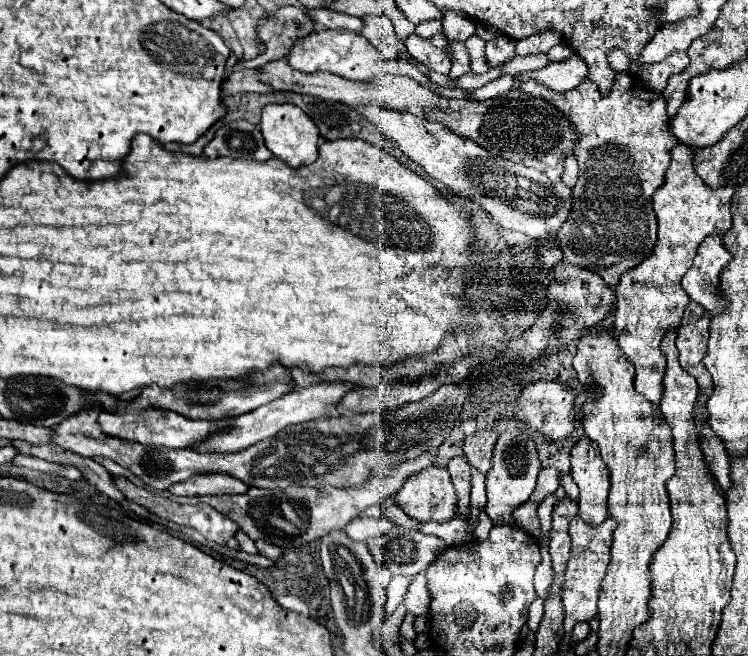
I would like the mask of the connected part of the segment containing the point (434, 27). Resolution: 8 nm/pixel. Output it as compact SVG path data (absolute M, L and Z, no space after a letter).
M425 20L425 22L417 24L415 34L417 34L417 36L421 36L421 38L431 38L431 36L439 34L441 30L443 30L443 26L441 26L441 22L439 22L439 20Z

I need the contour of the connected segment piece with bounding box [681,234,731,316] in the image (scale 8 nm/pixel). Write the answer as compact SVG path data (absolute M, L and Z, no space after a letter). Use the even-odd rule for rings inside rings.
M713 234L703 240L693 260L693 266L685 272L681 286L691 300L699 302L709 310L709 314L723 312L725 300L719 294L719 274L729 264L731 254L723 248L721 236Z

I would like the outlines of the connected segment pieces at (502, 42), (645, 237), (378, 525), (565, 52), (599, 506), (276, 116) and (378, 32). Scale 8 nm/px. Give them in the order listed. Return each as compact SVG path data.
M499 36L491 42L487 42L485 54L487 54L489 68L497 68L515 56L515 42L509 40L507 36Z
M623 72L615 76L613 88L607 96L599 94L597 86L591 80L583 80L569 92L553 92L551 88L537 84L535 80L523 82L519 90L549 100L577 128L579 142L573 154L579 162L579 182L571 190L573 208L569 212L569 220L561 224L561 232L557 232L555 240L563 250L563 262L587 268L599 274L609 288L615 288L621 274L649 258L657 242L657 220L651 206L651 196L665 182L665 172L671 162L671 148L679 144L679 140L673 138L673 132L669 132L665 100L661 94L649 90L638 77L633 78Z
M359 516L359 518L353 518L345 528L343 532L355 540L355 542L365 542L377 534L383 534L385 530L393 528L395 524L391 524L389 520L383 520L383 518L369 518L369 516Z
M557 44L547 52L547 60L549 62L561 62L561 60L567 60L571 54L573 52L567 48L567 44Z
M581 436L571 448L571 476L579 486L579 516L595 526L607 516L607 494L611 488L609 470L597 452L597 444Z
M269 104L263 108L263 116L261 116L261 134L265 138L265 146L283 162L287 162L291 168L299 168L299 166L309 166L317 160L319 152L317 152L317 138L319 138L319 130L313 124L313 120L309 120L309 116L305 112L301 112L301 108L293 106L293 104Z
M383 14L363 16L361 20L363 20L361 36L365 36L385 60L393 60L401 50L405 50L405 44L401 44L393 32L391 20L387 20Z

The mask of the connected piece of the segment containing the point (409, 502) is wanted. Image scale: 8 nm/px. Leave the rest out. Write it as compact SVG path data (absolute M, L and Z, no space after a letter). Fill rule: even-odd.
M431 466L417 474L411 474L393 498L405 514L409 514L411 518L415 518L419 522L447 522L447 520L455 518L457 496L455 496L455 488L453 488L447 468Z

